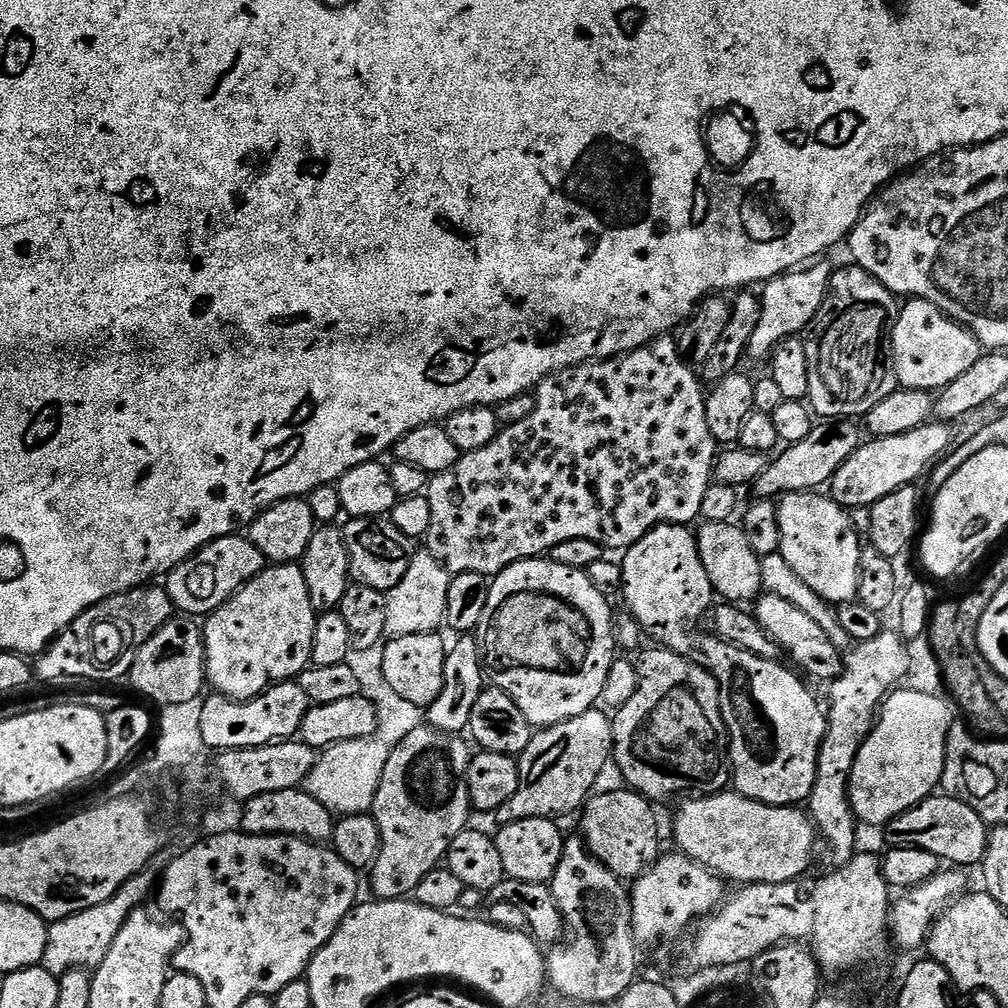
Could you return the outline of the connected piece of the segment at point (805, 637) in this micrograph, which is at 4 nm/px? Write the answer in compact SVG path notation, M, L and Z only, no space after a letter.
M764 594L755 601L754 615L757 622L768 632L768 637L780 645L783 655L789 656L793 660L791 663L801 673L809 672L814 679L825 682L831 682L839 676L844 668L842 653L834 648L830 639L826 638L826 631L822 630L805 611L798 610L793 603L786 602L783 598Z

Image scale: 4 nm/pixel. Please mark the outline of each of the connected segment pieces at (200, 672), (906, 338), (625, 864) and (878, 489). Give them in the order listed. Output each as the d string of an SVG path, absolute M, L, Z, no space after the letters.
M173 618L167 620L140 647L132 663L130 681L132 680L133 686L146 699L153 700L156 706L190 702L201 699L205 691L203 690L206 688L205 666L203 627L192 618Z
M913 299L905 304L908 305L905 308L903 305L894 317L890 341L897 385L935 393L954 382L954 378L962 378L962 374L966 374L966 370L970 370L970 366L980 360L982 346L969 328L959 324L957 320L951 320L945 312L938 310L938 306L925 300Z
M623 791L593 795L585 803L579 819L581 818L580 824L584 827L583 839L592 856L621 880L632 882L647 872L661 855L660 828L652 813L653 805L638 792Z
M929 422L918 426L918 430L910 430L906 434L898 434L894 438L872 438L861 443L858 451L850 454L850 458L846 458L844 465L832 476L830 481L832 499L849 510L871 508L873 504L878 503L882 498L886 498L886 494L894 494L894 490L915 485L916 479L924 471L925 475L953 447L952 433L953 425L951 423Z

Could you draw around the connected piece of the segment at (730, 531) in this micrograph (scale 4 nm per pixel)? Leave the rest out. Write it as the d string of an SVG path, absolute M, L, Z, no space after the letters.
M709 520L695 529L698 554L702 558L702 566L706 566L706 574L712 583L712 591L725 601L743 605L744 600L755 601L763 589L761 557L750 550L750 542L746 542L743 527L723 520Z

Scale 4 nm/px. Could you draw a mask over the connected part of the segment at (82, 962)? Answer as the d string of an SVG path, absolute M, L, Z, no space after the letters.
M155 867L143 868L134 878L130 878L121 886L114 895L106 898L106 902L99 906L90 906L90 910L82 910L78 914L70 914L61 920L53 920L48 924L48 937L46 938L46 954L42 961L42 967L50 975L57 978L64 975L69 968L83 968L85 970L95 970L106 958L114 938L118 938L118 930L126 922L128 915L137 911L140 904L157 887L158 872Z

